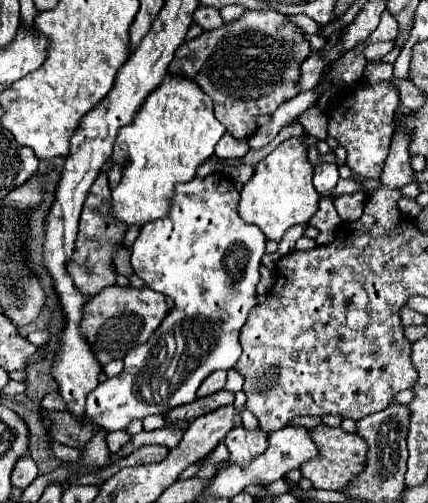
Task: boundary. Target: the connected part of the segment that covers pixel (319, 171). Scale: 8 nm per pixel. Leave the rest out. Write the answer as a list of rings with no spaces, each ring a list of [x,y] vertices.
[[[319,164],[315,166],[315,174],[313,174],[313,186],[319,194],[329,194],[333,190],[333,186],[339,180],[339,172],[335,164]]]

